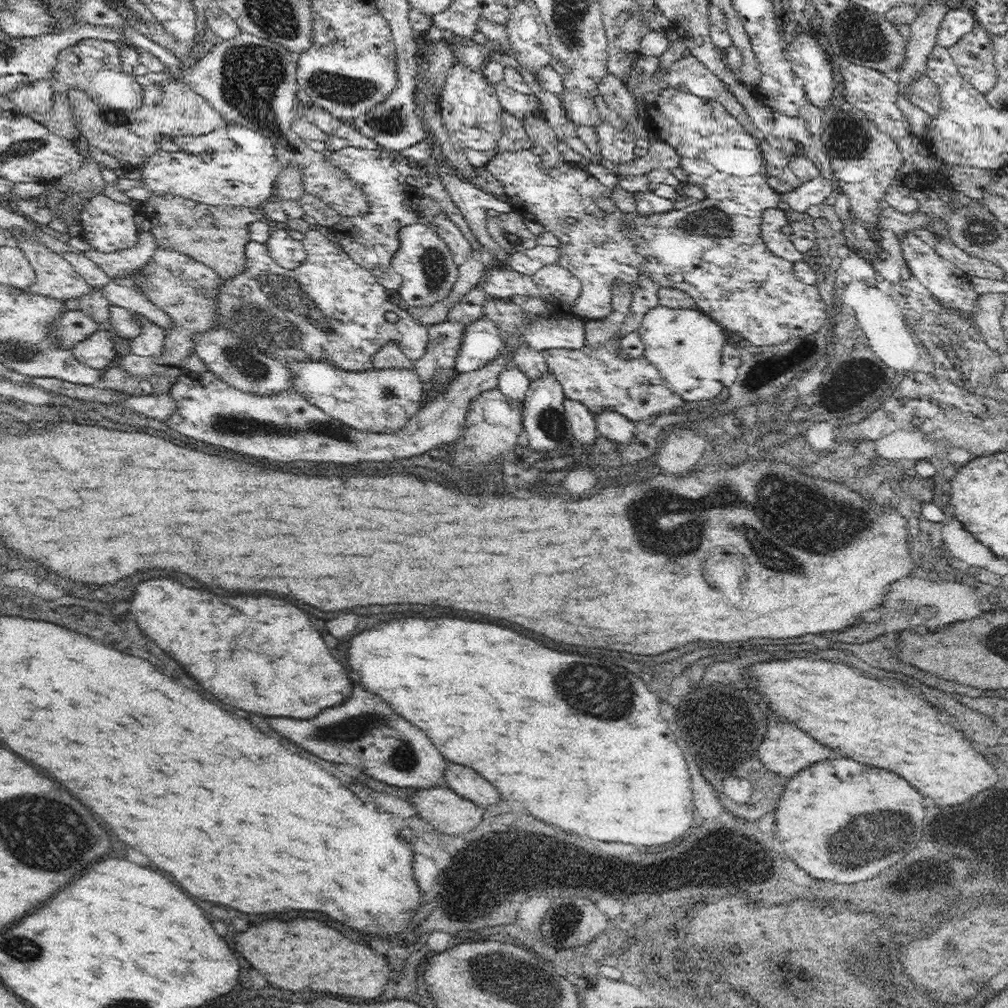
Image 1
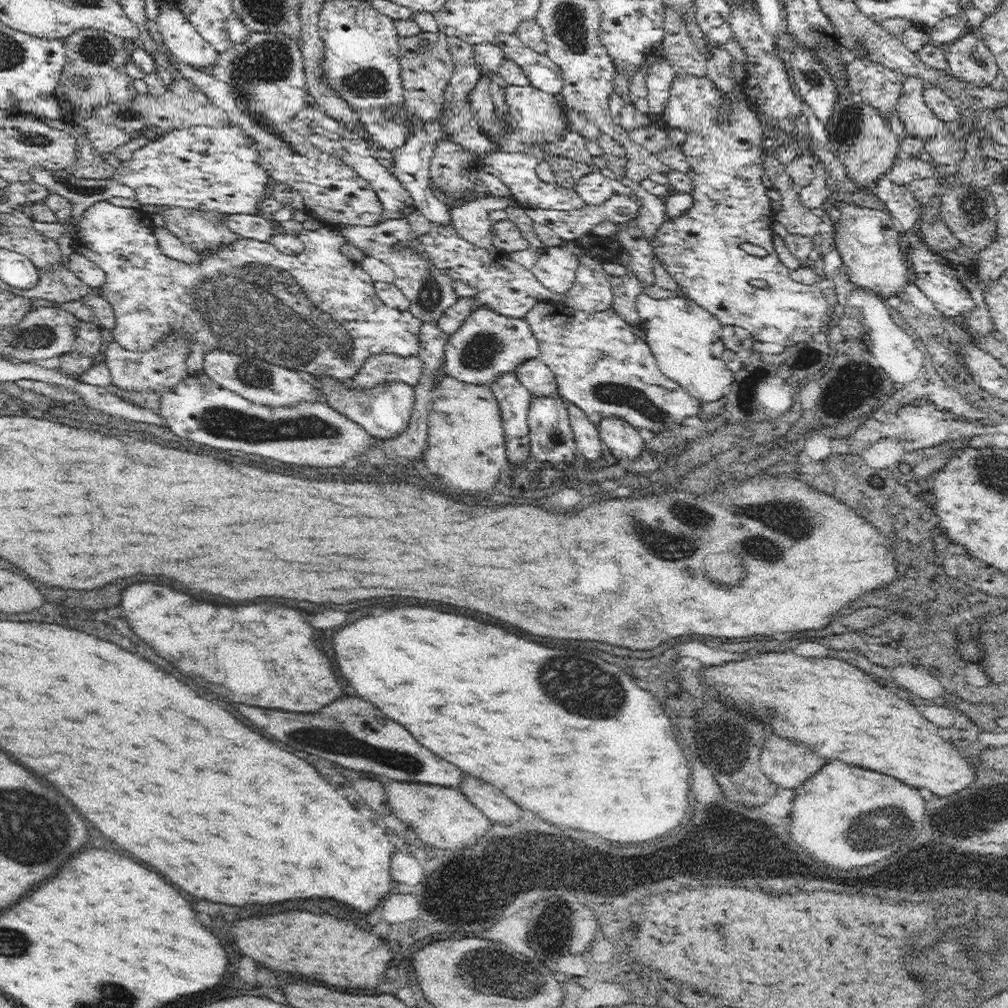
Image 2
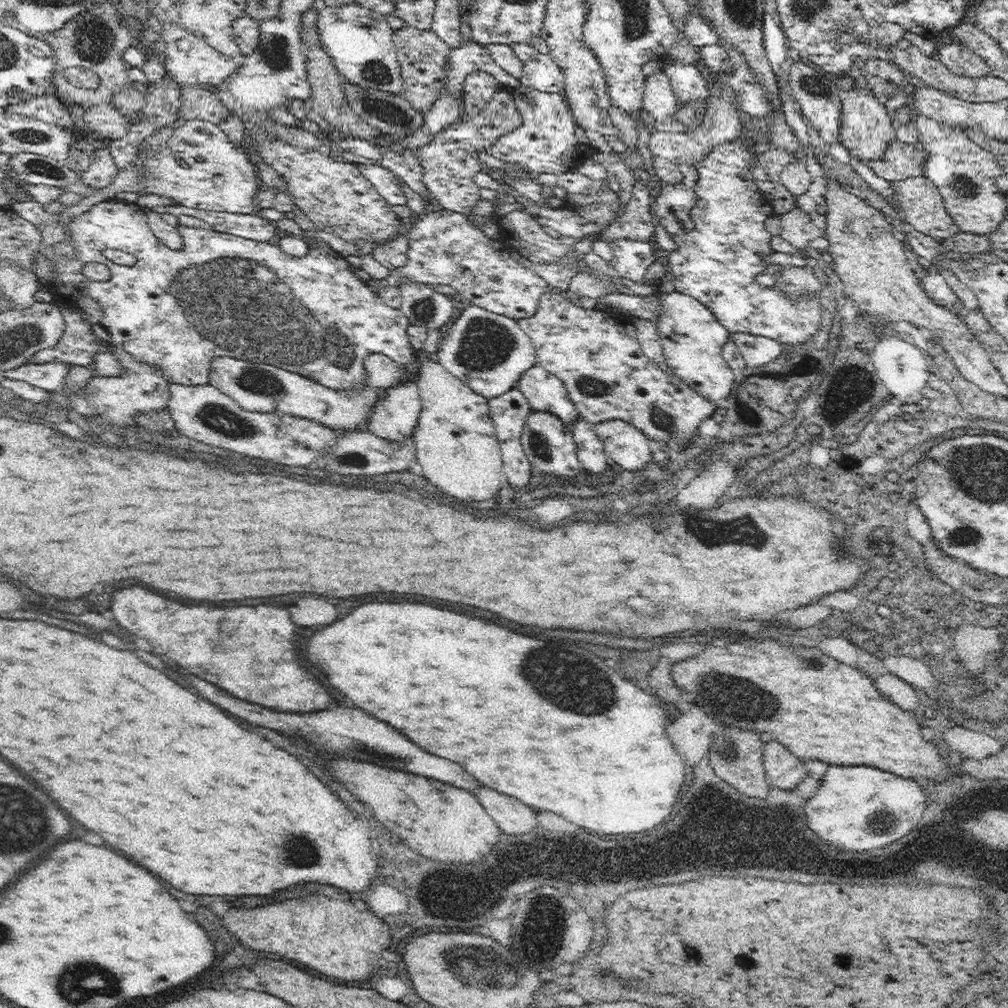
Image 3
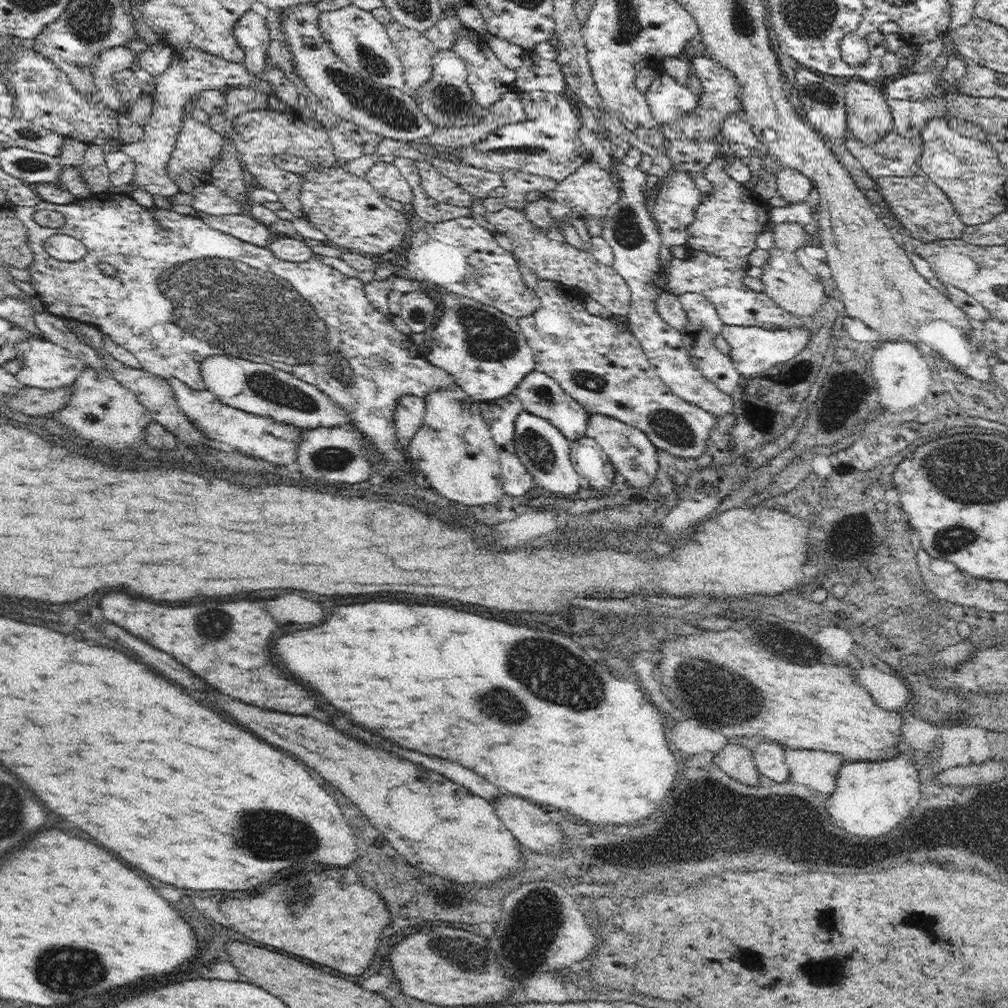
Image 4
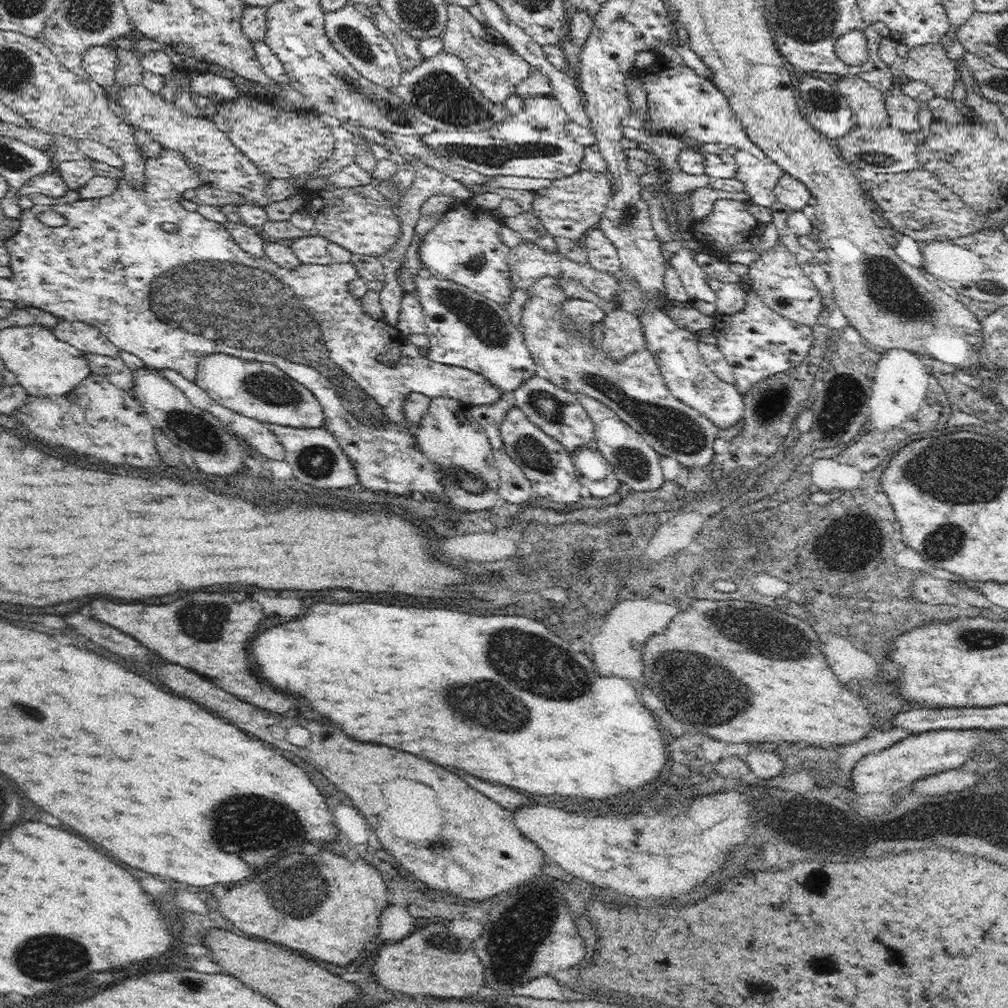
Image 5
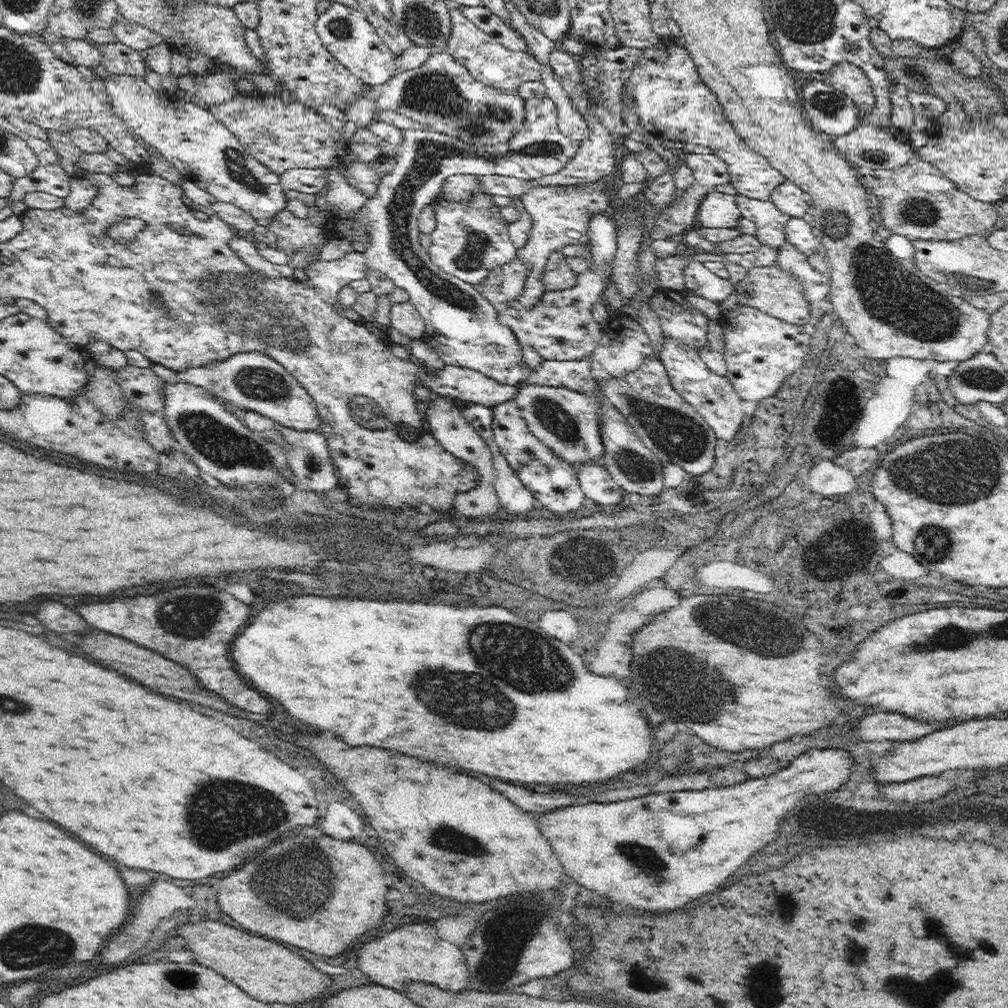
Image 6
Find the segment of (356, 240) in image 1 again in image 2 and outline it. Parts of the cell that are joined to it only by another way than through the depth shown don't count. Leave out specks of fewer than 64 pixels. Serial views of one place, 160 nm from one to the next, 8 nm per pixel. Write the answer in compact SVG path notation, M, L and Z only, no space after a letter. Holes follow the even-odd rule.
M344 139L341 141L341 144L346 152L342 154L340 160L370 183L370 187L376 193L376 198L380 201L380 218L372 224L374 227L381 225L383 222L406 219L408 214L418 209L412 195L407 191L407 188L404 188L400 179L394 176L392 170L385 168L378 162L375 152L378 147L373 142L369 139L359 143L350 139Z

